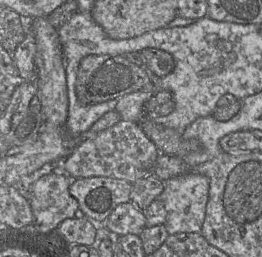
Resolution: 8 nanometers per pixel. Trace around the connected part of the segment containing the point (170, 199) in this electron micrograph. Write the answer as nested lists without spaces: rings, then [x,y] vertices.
[[[187,173],[165,181],[165,189],[158,197],[167,211],[166,229],[171,235],[177,233],[201,233],[209,198],[209,180],[197,173]]]

